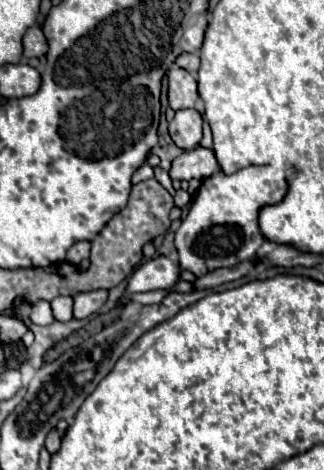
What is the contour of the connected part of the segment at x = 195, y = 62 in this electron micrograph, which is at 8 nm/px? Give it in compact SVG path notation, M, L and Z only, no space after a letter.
M185 52L185 54L181 54L181 56L177 58L177 64L179 64L181 68L185 68L189 74L195 76L197 70L199 70L199 64L201 64L201 62L199 62L199 54L197 54L197 52L193 52L193 54L187 54L187 52Z

